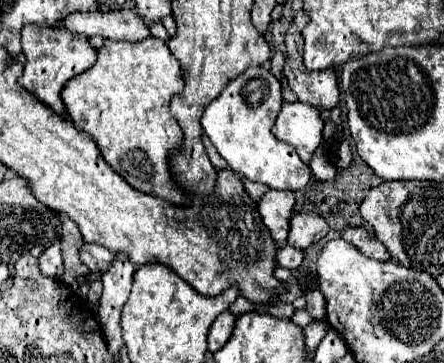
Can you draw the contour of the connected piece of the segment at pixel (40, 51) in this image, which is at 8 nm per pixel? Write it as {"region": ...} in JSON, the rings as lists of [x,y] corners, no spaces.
{"region":[[[27,24],[21,32],[21,44],[23,44],[23,56],[25,56],[25,72],[19,78],[19,84],[33,94],[37,100],[41,100],[47,108],[51,108],[57,116],[65,116],[65,106],[61,100],[63,86],[83,70],[91,68],[95,64],[95,48],[89,46],[87,38],[81,38],[77,34],[57,30],[57,28],[43,28],[37,24]]]}

